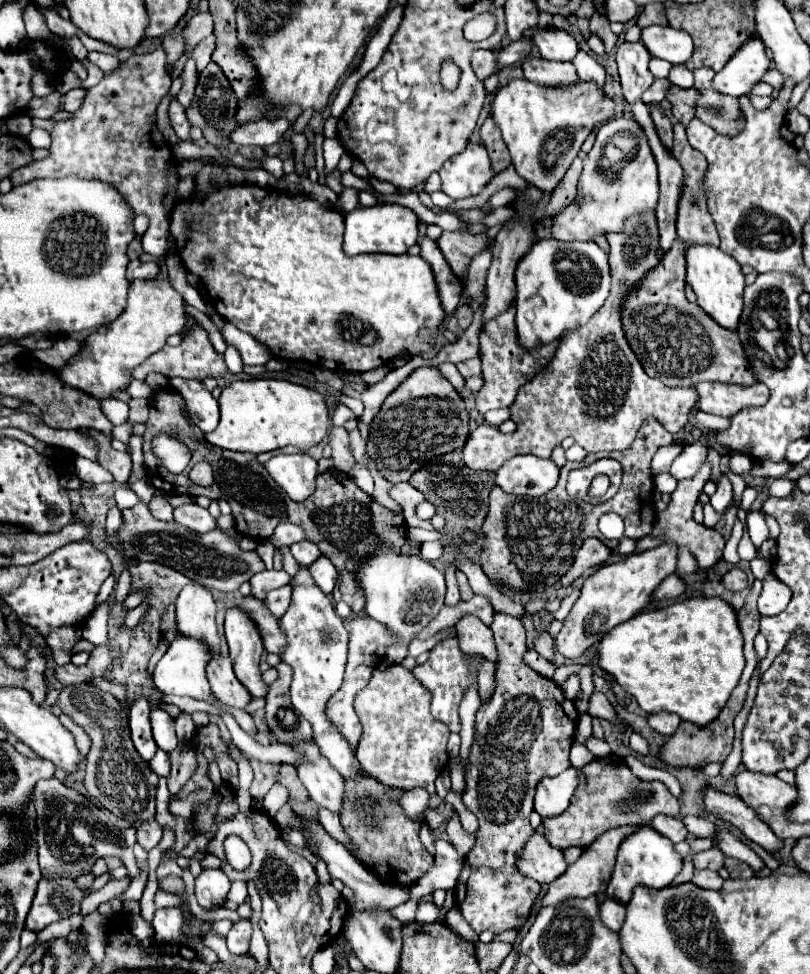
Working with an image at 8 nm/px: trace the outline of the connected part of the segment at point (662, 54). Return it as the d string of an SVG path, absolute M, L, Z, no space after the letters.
M647 26L641 32L641 42L655 58L671 64L685 64L693 56L693 40L685 30L671 26Z

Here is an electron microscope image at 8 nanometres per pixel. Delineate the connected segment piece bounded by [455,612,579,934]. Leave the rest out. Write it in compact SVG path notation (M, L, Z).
M495 612L491 630L493 630L497 654L499 654L497 672L495 672L497 688L491 700L479 708L477 718L475 718L475 742L471 746L469 770L465 772L467 786L463 792L465 806L479 820L479 830L477 830L477 842L473 850L465 856L465 862L469 862L469 870L459 876L459 882L455 886L455 904L477 934L483 930L505 932L509 928L515 928L517 914L527 916L531 914L535 906L535 900L541 892L541 884L517 872L515 852L521 848L521 844L525 844L525 838L531 836L533 832L529 824L529 812L533 810L533 792L535 792L537 780L541 776L557 776L571 766L569 748L573 744L573 732L579 720L575 702L567 700L563 690L553 680L543 678L539 672L535 672L531 666L525 664L523 656L527 652L527 644L525 644L527 628L523 624L523 616Z

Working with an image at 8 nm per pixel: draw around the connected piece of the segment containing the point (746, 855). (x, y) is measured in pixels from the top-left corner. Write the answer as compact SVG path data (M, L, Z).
M721 832L721 834L719 834L717 846L721 848L723 854L733 856L733 858L737 858L737 860L749 864L755 874L765 868L765 862L763 862L749 846L745 846L737 836L733 836L733 834L729 834L729 832Z

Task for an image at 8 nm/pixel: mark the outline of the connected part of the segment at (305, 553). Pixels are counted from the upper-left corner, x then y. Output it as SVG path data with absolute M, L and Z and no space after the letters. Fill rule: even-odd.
M303 540L303 542L293 544L293 546L291 546L291 552L293 552L295 560L297 560L299 564L305 564L305 566L311 566L311 564L321 556L317 544L313 544L311 540Z

